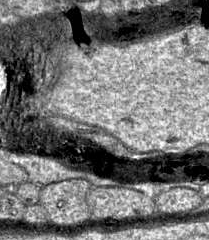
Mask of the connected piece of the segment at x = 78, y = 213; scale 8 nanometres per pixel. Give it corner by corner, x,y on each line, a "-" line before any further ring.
73,178
50,183
41,187
39,203
45,208
48,219
57,224
74,224
92,217
88,205
88,192
92,185
82,178

